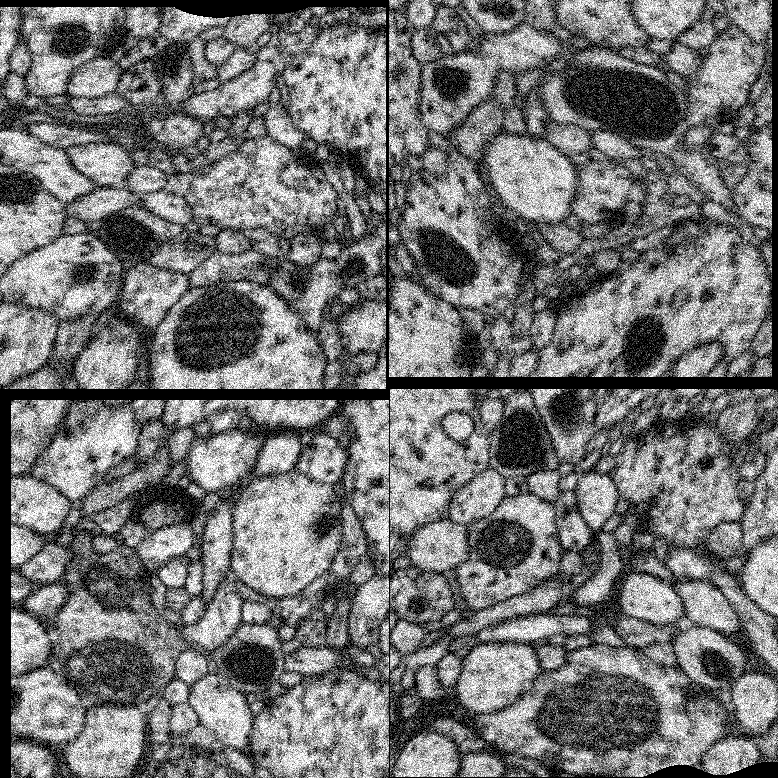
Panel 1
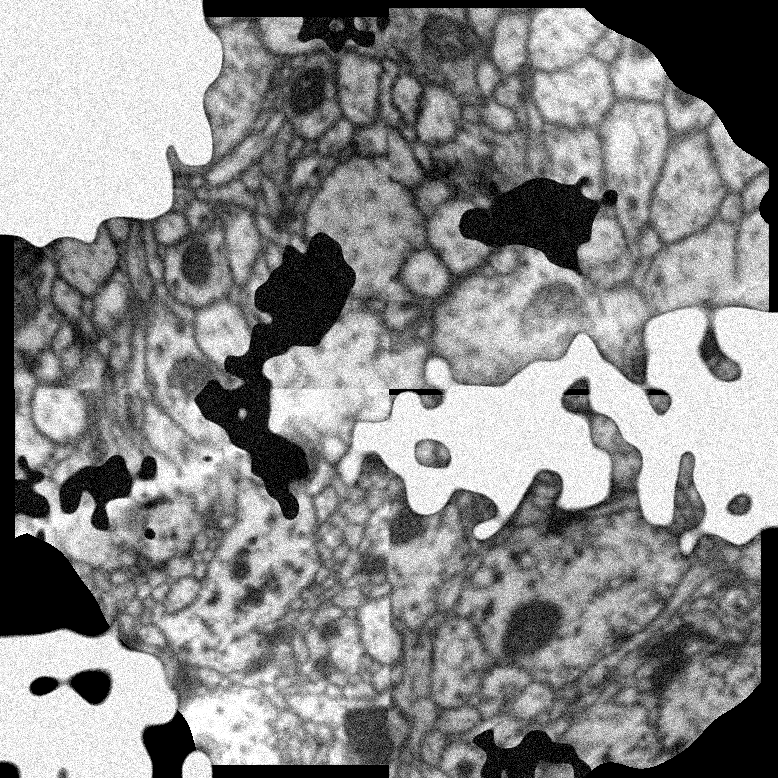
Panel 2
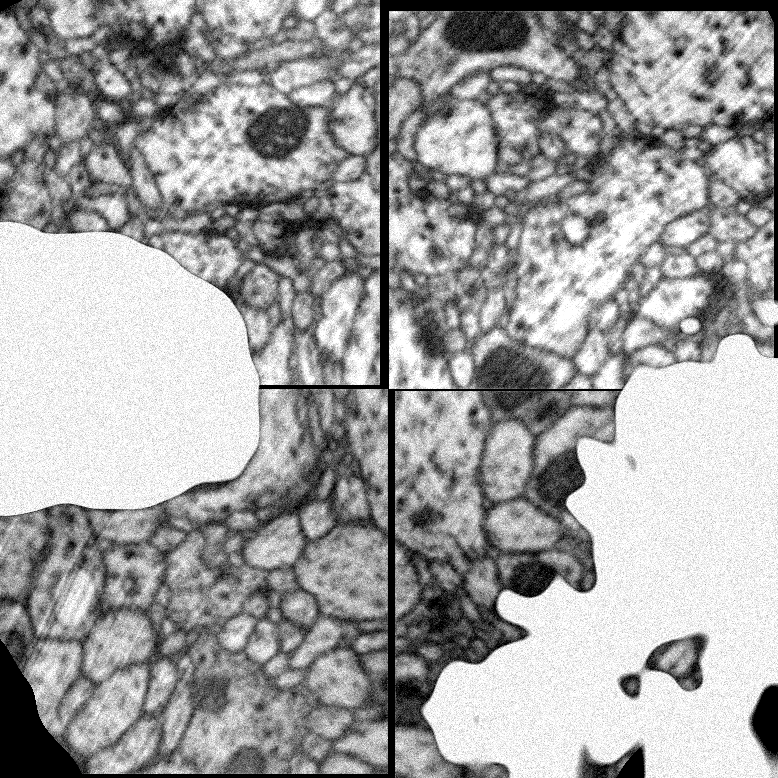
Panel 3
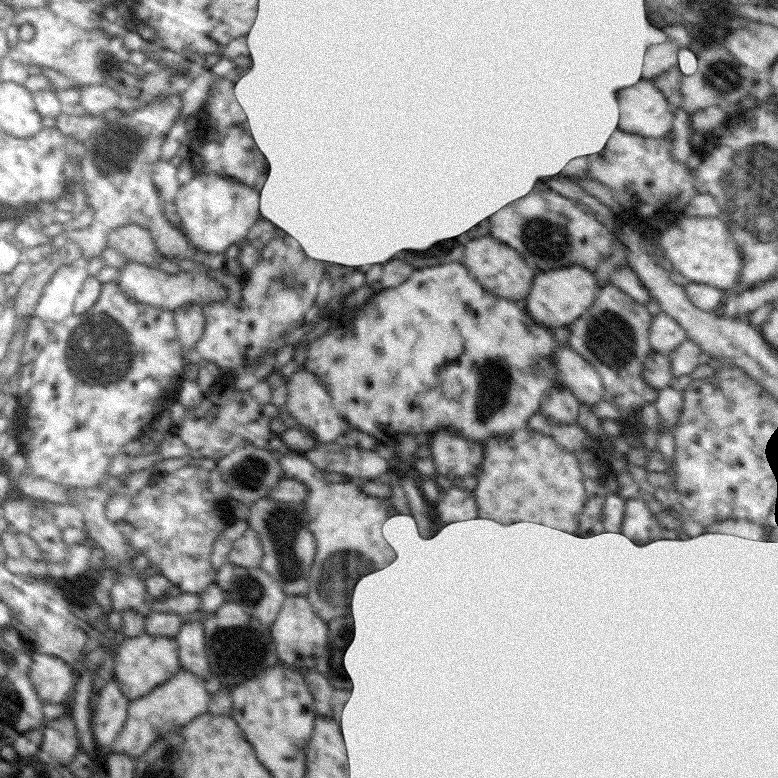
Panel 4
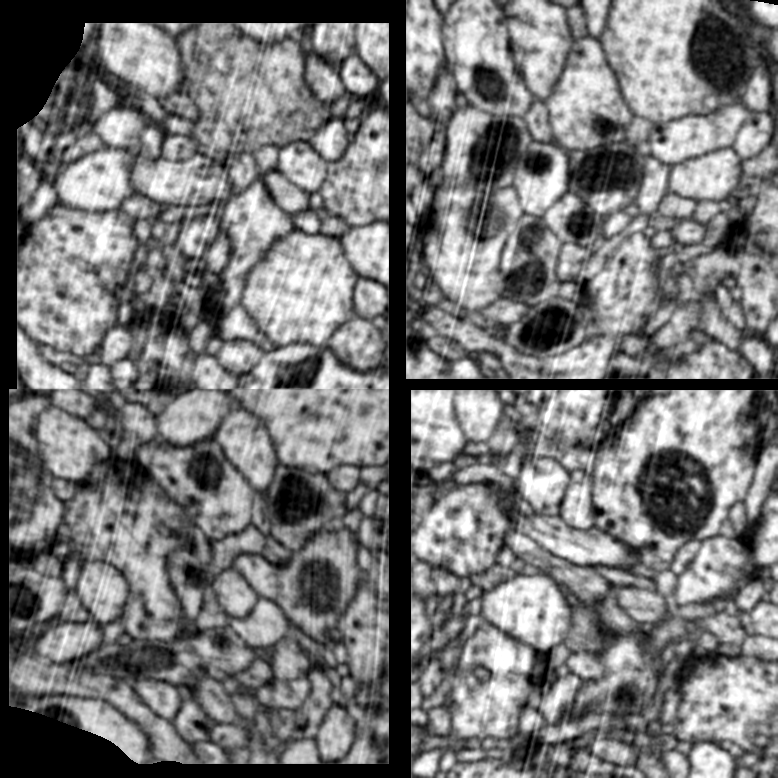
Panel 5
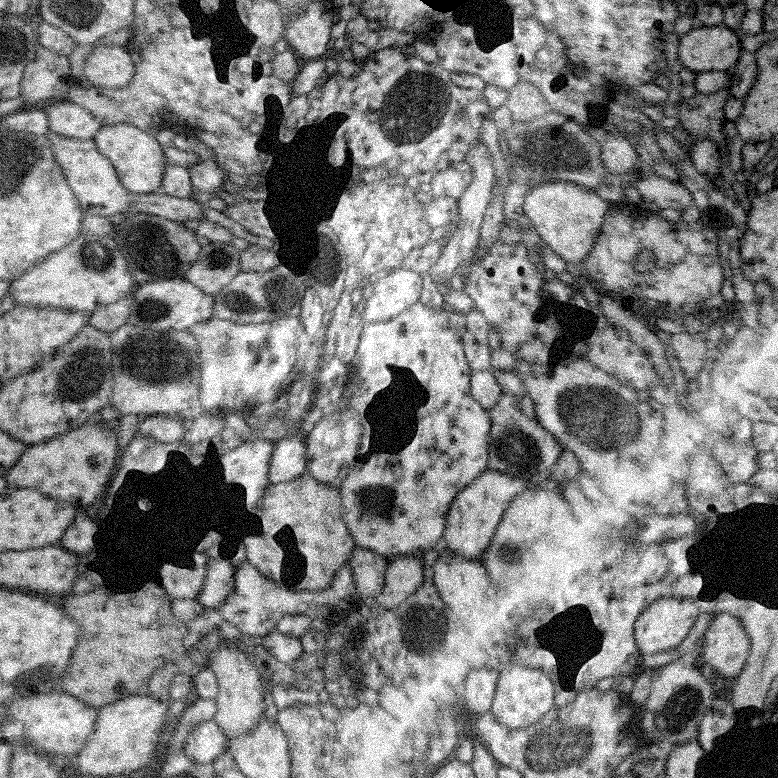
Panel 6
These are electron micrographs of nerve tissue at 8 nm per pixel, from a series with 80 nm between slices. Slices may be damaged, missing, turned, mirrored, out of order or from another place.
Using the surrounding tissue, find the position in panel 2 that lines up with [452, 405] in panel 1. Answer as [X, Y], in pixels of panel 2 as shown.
[373, 414]

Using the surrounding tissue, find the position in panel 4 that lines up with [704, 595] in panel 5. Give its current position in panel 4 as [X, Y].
[67, 262]

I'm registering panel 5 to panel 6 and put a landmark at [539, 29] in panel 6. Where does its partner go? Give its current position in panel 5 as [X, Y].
[727, 638]

